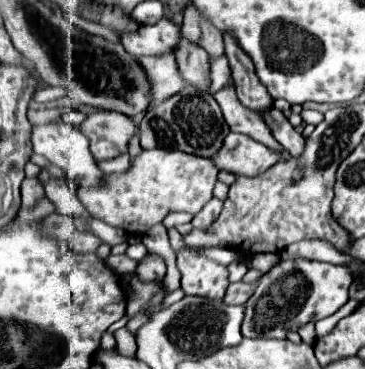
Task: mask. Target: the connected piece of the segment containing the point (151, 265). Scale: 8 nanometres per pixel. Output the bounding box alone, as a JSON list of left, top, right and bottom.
[135,253,166,280]

